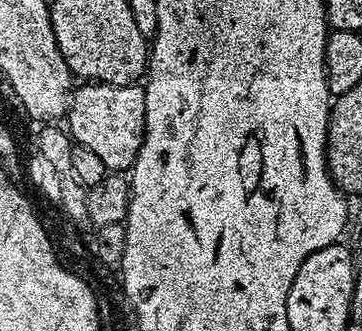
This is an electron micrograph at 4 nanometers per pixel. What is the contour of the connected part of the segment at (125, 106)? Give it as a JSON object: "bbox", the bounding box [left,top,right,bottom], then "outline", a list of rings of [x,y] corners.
{"bbox":[68,82,146,172],"outline":[[[83,82],[71,94],[69,119],[68,134],[77,146],[97,153],[107,172],[129,172],[140,153],[146,132],[145,90],[134,83]]]}

